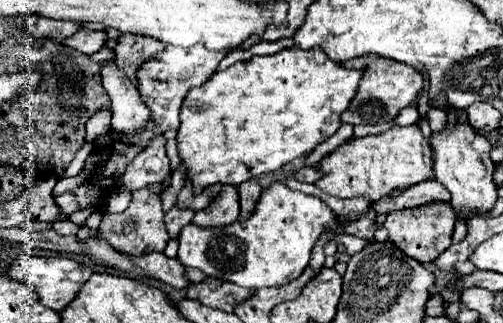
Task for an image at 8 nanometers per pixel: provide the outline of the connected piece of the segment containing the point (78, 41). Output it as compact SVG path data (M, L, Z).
M82 28L82 30L78 30L74 36L70 36L64 44L70 46L70 48L74 48L74 50L80 50L80 52L84 52L84 54L94 54L94 52L98 52L100 48L104 48L106 40L108 40L106 32L102 32L102 30L94 32L94 30Z

